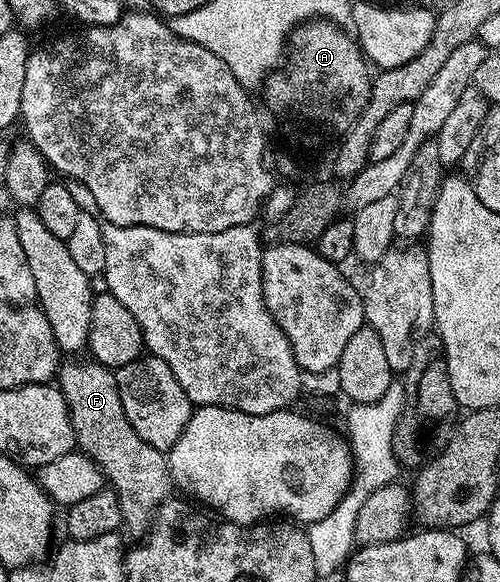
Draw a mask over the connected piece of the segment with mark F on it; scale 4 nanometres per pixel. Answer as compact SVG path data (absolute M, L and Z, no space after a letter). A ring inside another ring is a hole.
M65 361L58 367L55 376L56 386L60 387L63 397L69 406L69 416L73 432L77 438L76 446L105 474L108 486L119 497L119 507L123 509L123 524L131 525L138 523L142 529L148 528L152 524L157 508L170 498L174 490L173 475L169 471L169 460L166 452L155 449L155 445L147 445L139 433L127 421L127 417L121 408L119 401L119 385L116 374L101 363L88 361L88 363L73 363L77 361Z

